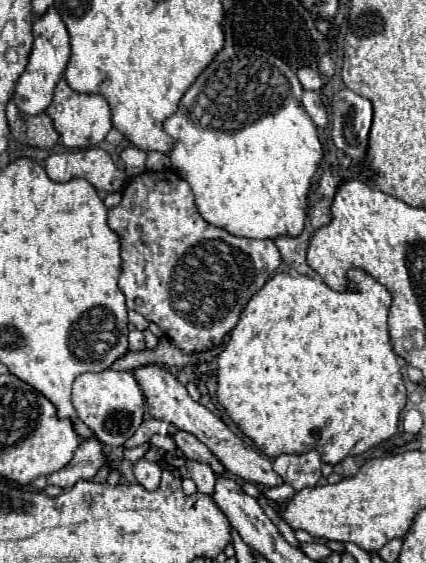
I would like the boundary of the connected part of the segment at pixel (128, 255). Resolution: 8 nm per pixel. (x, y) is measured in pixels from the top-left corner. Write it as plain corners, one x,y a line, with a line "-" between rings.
172,170
144,172
132,178
122,192
122,202
108,210
108,226
122,242
122,274
118,286
126,296
128,310
138,310
144,318
152,320
184,352
220,344
236,326
248,300
262,290
264,282
280,264
280,252
272,240
232,236
208,224
196,210
190,184

